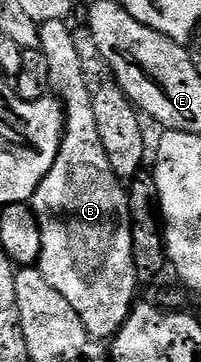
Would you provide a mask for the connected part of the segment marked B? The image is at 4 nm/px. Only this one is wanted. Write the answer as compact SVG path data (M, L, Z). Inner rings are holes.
M47 20L40 23L40 49L47 56L47 68L51 68L50 87L59 95L65 107L65 134L61 138L61 147L55 158L54 166L31 199L33 214L38 220L42 232L42 252L39 261L41 274L75 308L79 320L87 328L92 338L109 340L116 335L122 324L129 319L129 312L138 297L137 269L133 263L133 237L129 218L129 196L122 179L115 176L103 152L103 140L99 140L99 127L95 124L93 111L93 90L85 79L85 62L81 59L81 50L77 47L77 38L66 20Z

